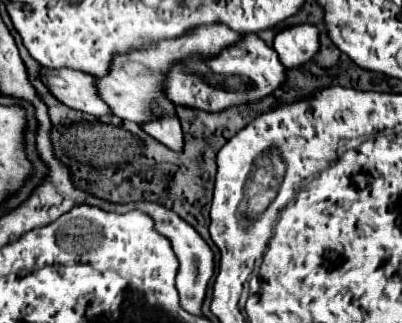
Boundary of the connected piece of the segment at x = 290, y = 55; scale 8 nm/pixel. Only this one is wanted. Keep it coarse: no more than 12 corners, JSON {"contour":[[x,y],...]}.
{"contour":[[314,24],[284,28],[274,50],[286,68],[318,52]]}

